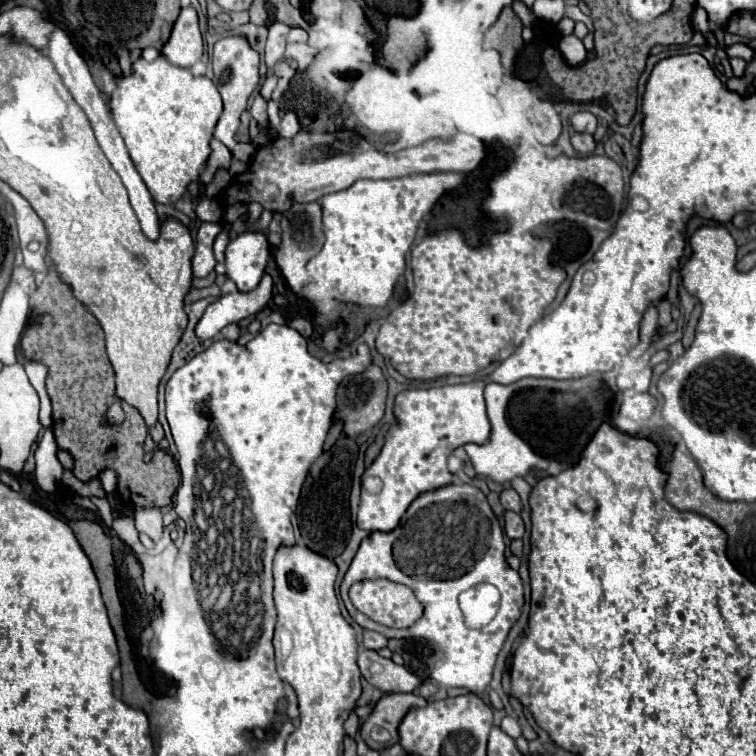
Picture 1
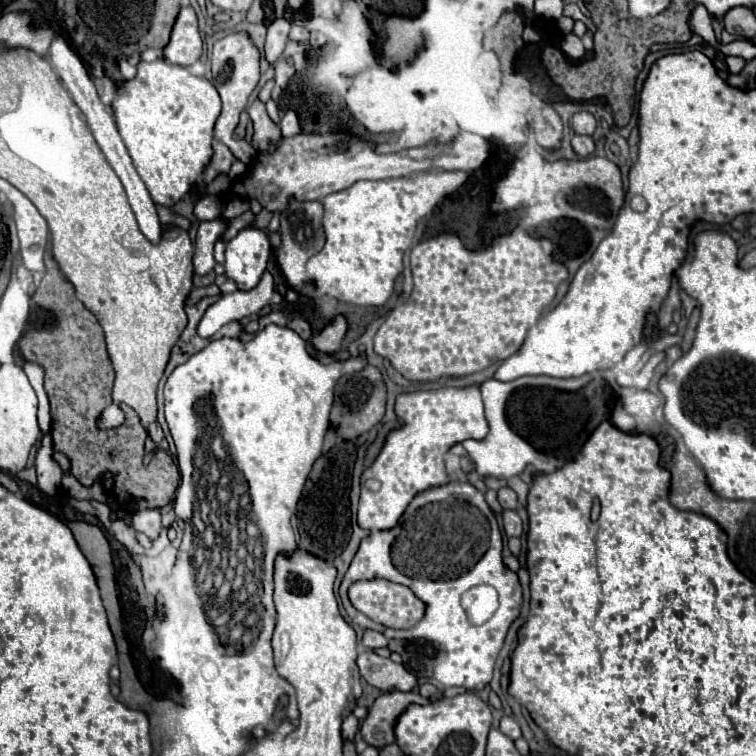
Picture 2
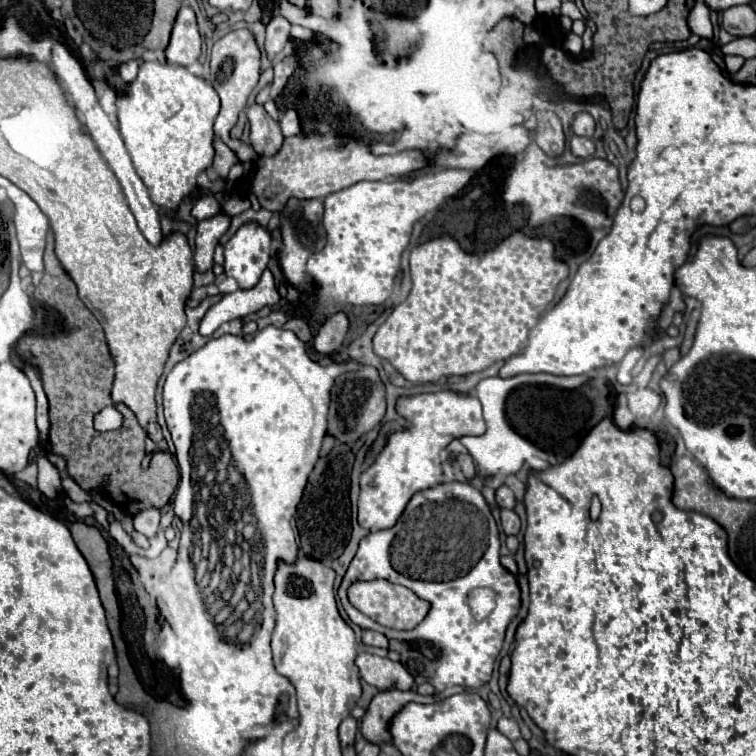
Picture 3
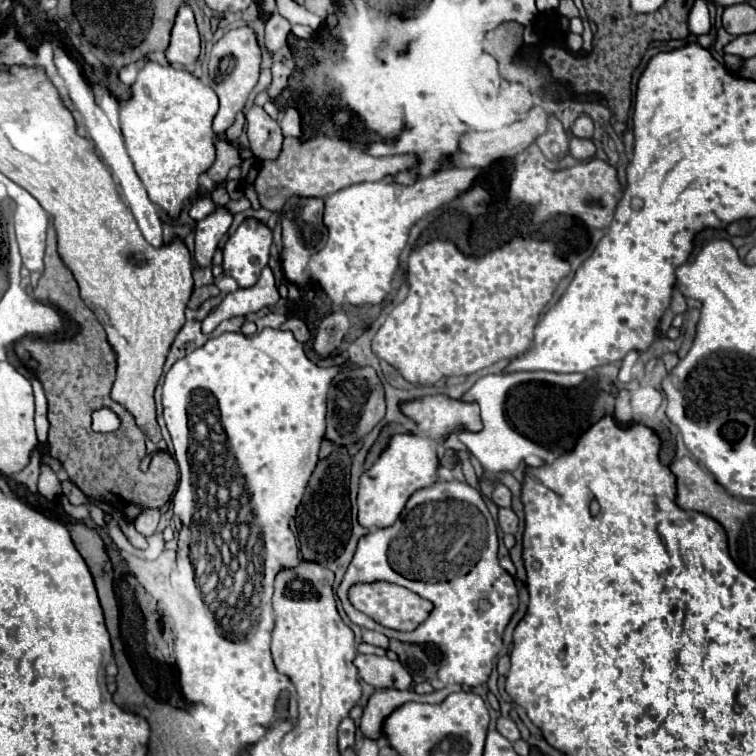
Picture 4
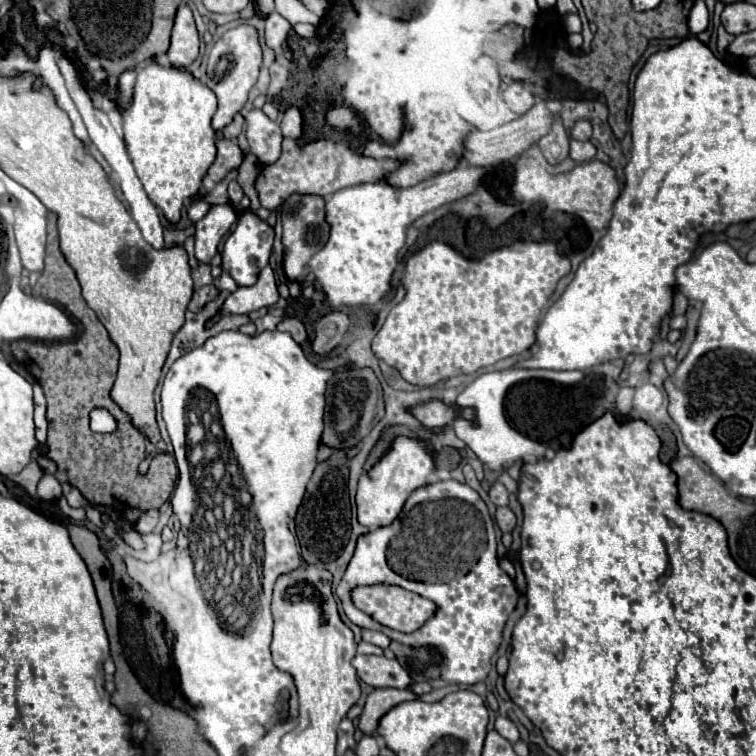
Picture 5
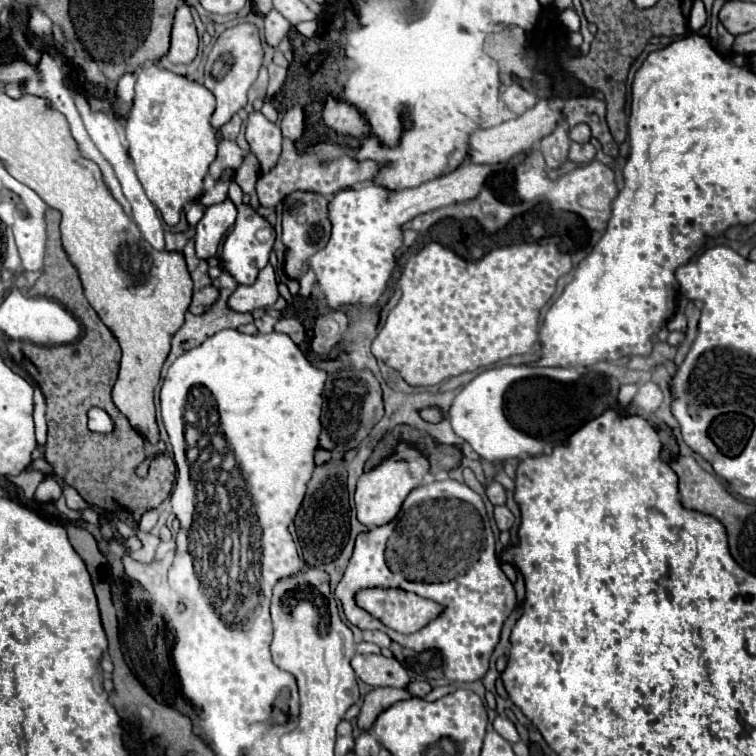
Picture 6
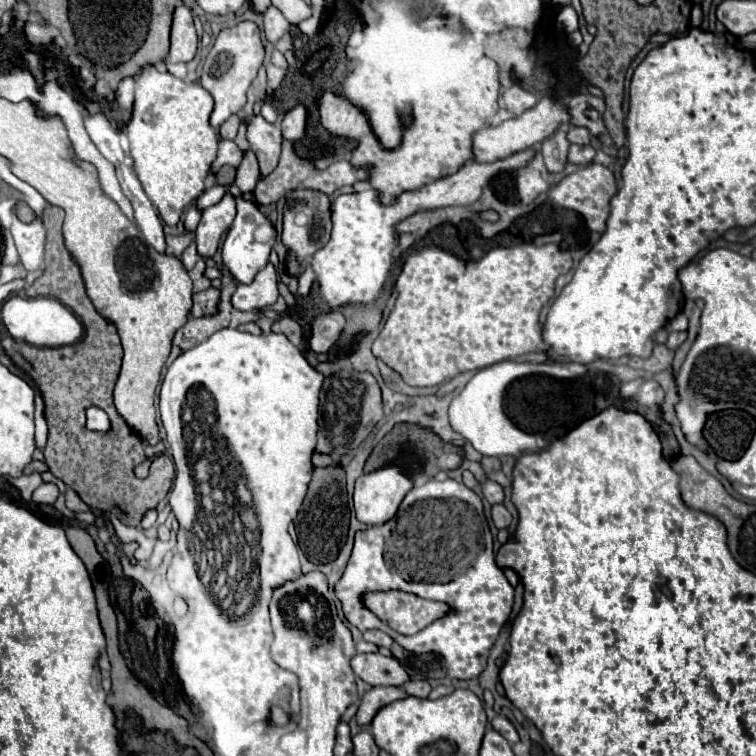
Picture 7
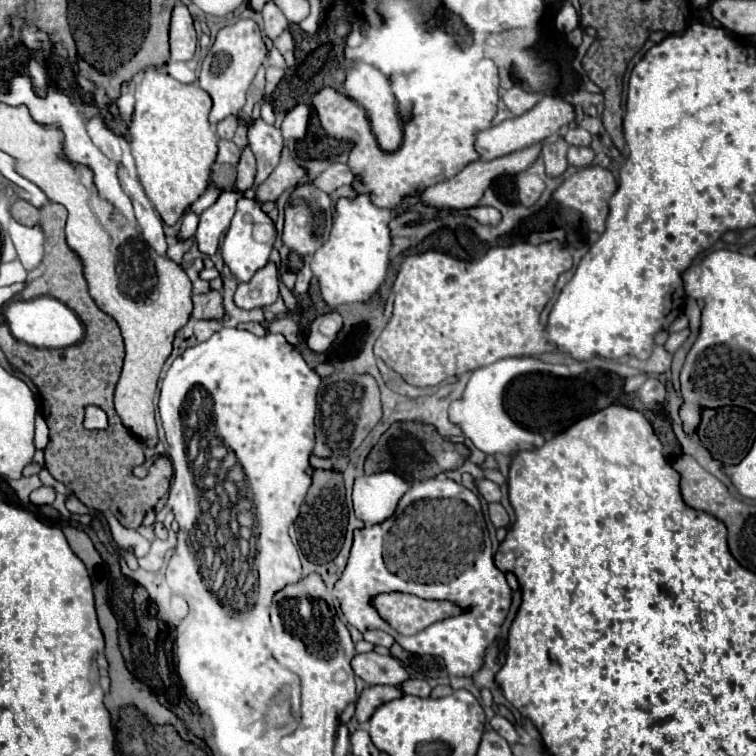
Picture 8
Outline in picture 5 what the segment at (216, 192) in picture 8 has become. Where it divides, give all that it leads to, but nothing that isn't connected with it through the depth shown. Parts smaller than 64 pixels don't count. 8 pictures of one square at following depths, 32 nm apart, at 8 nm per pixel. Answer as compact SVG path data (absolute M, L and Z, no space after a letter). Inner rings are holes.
M226 180L218 182L218 184L216 184L216 188L204 196L204 200L206 200L206 202L210 202L210 204L214 204L214 206L216 206L216 204L228 204L228 202L230 202L230 198L228 198L226 186L228 186L228 182L226 182Z

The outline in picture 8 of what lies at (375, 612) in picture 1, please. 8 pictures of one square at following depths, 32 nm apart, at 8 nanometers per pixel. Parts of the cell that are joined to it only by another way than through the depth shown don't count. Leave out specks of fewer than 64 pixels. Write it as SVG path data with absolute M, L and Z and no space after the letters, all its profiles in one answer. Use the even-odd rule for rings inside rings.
M388 592L376 594L370 600L372 608L400 634L416 634L430 624L444 620L448 616L460 614L460 608L452 602L424 600L404 592Z

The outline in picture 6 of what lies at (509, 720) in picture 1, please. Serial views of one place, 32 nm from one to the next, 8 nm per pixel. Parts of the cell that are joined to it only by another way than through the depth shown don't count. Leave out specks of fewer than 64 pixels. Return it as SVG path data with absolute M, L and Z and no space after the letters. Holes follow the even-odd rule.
M496 716L496 720L494 720L494 730L500 734L500 736L504 736L508 742L518 742L520 738L518 738L518 730L516 730L516 726L508 720L508 718L502 718L502 716Z

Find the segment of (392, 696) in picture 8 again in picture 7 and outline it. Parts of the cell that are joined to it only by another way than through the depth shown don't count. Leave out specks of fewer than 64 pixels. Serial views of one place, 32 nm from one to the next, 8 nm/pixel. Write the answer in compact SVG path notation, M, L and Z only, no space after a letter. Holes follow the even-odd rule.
M374 686L374 688L370 688L362 696L362 704L360 704L358 714L356 714L358 726L368 726L380 708L384 708L384 706L396 702L396 700L402 700L406 696L408 694L402 688L392 688L392 686Z

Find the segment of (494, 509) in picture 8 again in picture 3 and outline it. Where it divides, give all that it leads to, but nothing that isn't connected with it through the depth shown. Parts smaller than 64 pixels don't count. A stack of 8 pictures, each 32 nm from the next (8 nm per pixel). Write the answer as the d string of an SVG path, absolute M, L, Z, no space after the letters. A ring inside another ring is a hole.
M500 510L500 520L502 520L502 528L506 534L518 534L520 532L520 518L514 510Z

